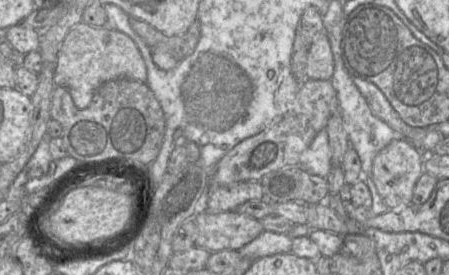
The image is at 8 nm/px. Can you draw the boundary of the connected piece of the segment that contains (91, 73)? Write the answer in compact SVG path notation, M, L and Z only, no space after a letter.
M80 22L66 35L57 55L54 84L66 88L78 109L89 106L95 91L104 83L127 78L147 81L147 67L135 42L123 32Z

